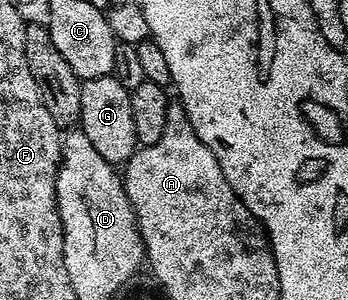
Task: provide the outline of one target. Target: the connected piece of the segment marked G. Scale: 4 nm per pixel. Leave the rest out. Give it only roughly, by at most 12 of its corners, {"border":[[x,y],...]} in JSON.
{"border":[[83,80],[79,130],[108,164],[139,147],[130,89]]}

